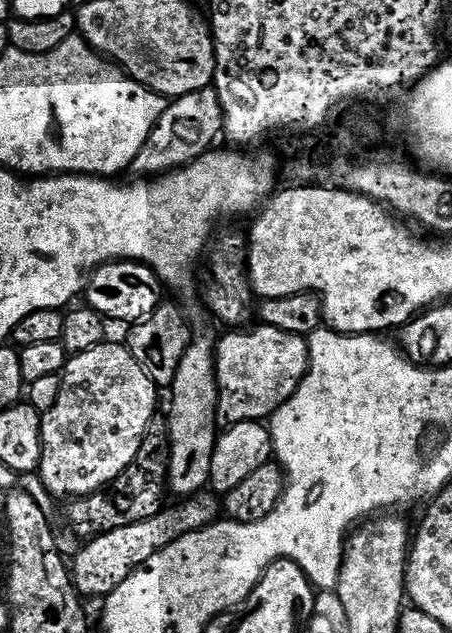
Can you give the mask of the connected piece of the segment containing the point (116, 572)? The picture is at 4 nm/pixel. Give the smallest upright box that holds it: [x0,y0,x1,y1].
[70,492,221,600]

